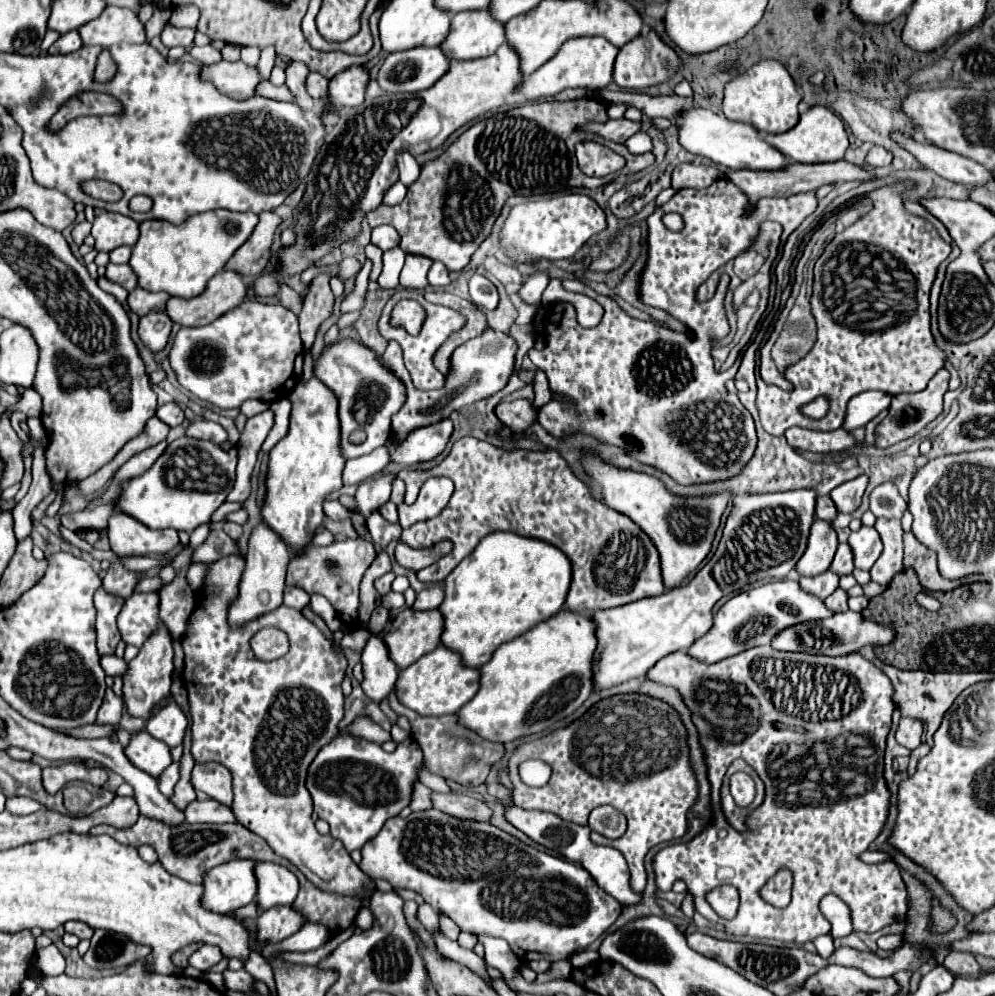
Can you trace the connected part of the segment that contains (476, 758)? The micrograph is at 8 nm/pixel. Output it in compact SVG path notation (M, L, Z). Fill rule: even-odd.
M394 692L388 696L392 710L396 710L400 716L406 716L412 724L412 738L418 742L418 746L424 752L424 766L428 766L430 772L454 780L466 788L476 788L486 782L490 770L496 762L500 762L506 754L504 744L486 742L482 738L476 738L476 734L470 734L470 730L456 724L456 716L438 716L438 718L426 718L420 714L414 714L412 710L406 710L404 706L398 706L394 702Z

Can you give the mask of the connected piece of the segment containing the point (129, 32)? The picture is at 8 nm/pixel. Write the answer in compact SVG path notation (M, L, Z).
M106 6L96 20L80 26L78 32L84 44L94 44L102 48L110 48L112 44L118 42L126 44L146 42L144 24L138 20L138 16L132 14L132 10L120 6Z

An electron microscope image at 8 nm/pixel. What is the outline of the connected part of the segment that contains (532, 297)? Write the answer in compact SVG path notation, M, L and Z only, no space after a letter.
M536 272L536 274L532 274L524 284L522 284L522 288L518 290L518 296L522 298L522 302L526 302L526 304L530 304L530 306L540 306L540 298L542 298L542 292L546 290L546 286L548 286L548 276L544 274L544 272Z

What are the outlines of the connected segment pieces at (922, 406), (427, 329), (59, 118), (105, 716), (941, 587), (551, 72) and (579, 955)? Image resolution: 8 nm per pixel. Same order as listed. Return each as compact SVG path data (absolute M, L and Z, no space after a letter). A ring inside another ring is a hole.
M942 368L928 384L926 390L916 392L916 394L898 394L892 396L892 404L888 410L888 416L876 426L876 446L878 448L888 448L892 444L898 444L906 438L916 436L928 422L932 422L940 412L942 412L942 396L948 390L948 378L950 374Z
M400 290L400 292L396 292L396 294L388 300L388 304L384 306L384 310L382 310L382 318L378 320L378 330L380 330L380 334L382 334L386 340L396 340L396 342L402 346L402 352L404 352L404 358L406 358L406 360L404 360L404 362L406 362L406 368L408 368L410 374L412 374L414 386L420 386L420 390L442 388L444 376L434 368L434 364L432 364L432 356L434 356L434 352L438 350L438 346L440 346L440 344L442 344L452 332L460 330L462 326L464 326L464 318L462 318L462 314L458 314L456 310L450 310L450 308L444 308L444 306L434 306L434 304L426 302L424 296L422 296L420 292L416 292L416 290ZM404 298L412 298L412 300L416 300L416 302L426 310L426 320L424 320L424 326L422 326L422 330L420 330L418 336L408 336L408 332L406 332L404 328L400 328L400 326L392 326L392 324L390 324L392 308L394 308L400 300L404 300Z
M82 92L66 101L50 120L50 130L60 130L69 120L78 116L112 115L120 112L118 100L108 94L98 92Z
M108 688L105 692L105 696L98 710L98 724L118 724L120 722L120 716L122 716L122 700L114 694L112 688Z
M912 532L904 534L904 570L912 568L926 592L950 591L966 584L968 580L944 580L938 574L936 558L922 544L916 542Z
M578 36L564 42L558 50L558 54L548 60L544 66L540 66L534 74L522 78L520 86L516 88L518 94L522 94L526 100L538 100L548 98L564 88L590 88L590 90L602 90L612 82L612 64L618 54L618 48L610 44L602 36Z
M586 949L574 953L569 960L573 968L585 968L594 962L598 962L600 955L596 951Z

